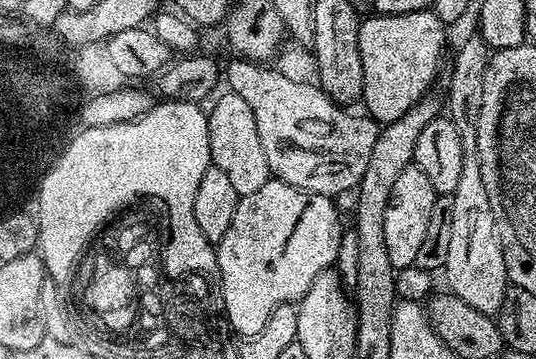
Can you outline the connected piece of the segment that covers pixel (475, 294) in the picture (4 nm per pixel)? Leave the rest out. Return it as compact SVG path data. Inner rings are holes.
M470 32L470 35L463 40L458 46L458 51L454 54L454 67L450 70L450 87L446 90L446 102L444 98L444 106L448 109L448 116L452 120L452 124L456 124L456 133L460 136L460 148L464 152L464 164L460 167L460 181L457 182L456 188L452 195L452 237L448 243L448 260L444 267L444 275L446 274L446 282L448 285L449 293L454 294L460 300L464 300L464 304L472 304L472 308L476 308L476 312L481 314L489 314L491 316L497 315L500 304L504 300L504 292L508 285L506 276L506 265L504 264L504 256L502 249L498 246L498 232L494 229L494 217L492 216L492 204L488 204L488 191L484 188L484 176L480 176L480 160L478 159L478 149L476 148L476 120L480 116L480 104L482 103L482 89L484 88L484 72L486 71L486 63L488 61L488 47L486 42L477 32Z

